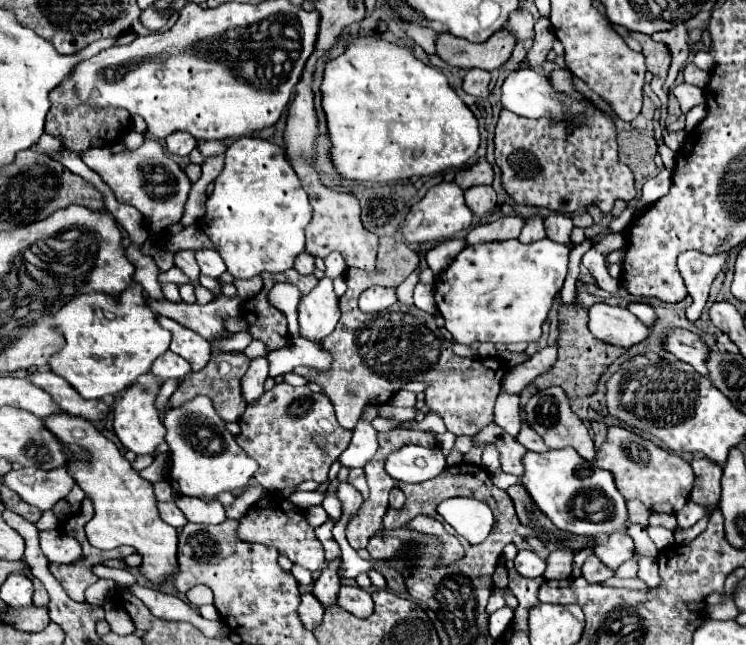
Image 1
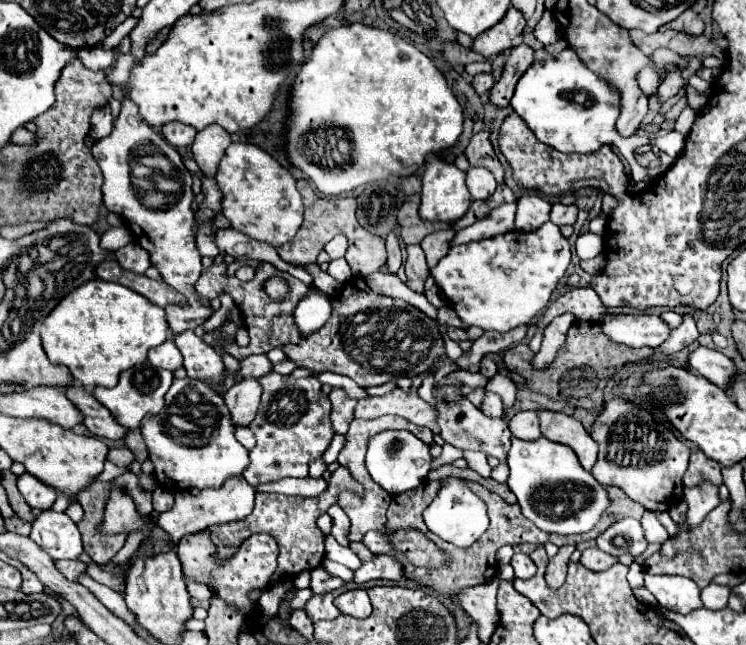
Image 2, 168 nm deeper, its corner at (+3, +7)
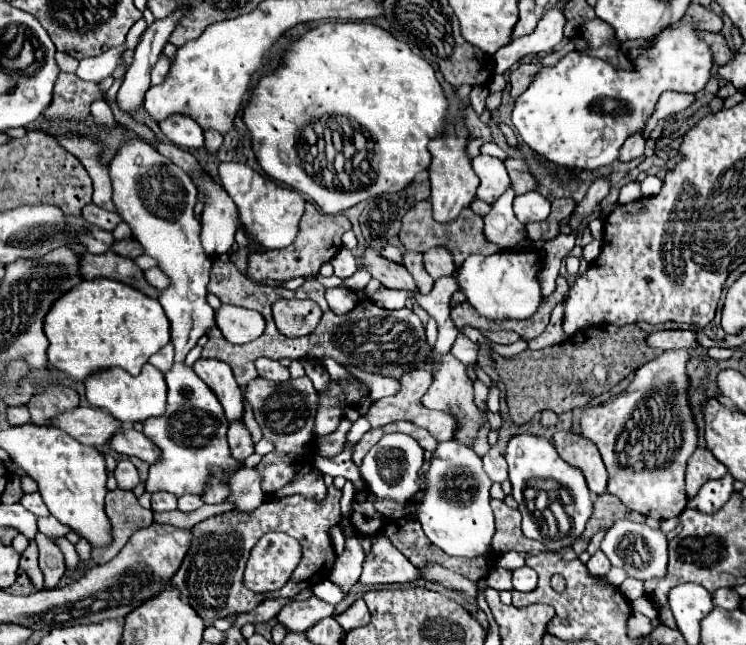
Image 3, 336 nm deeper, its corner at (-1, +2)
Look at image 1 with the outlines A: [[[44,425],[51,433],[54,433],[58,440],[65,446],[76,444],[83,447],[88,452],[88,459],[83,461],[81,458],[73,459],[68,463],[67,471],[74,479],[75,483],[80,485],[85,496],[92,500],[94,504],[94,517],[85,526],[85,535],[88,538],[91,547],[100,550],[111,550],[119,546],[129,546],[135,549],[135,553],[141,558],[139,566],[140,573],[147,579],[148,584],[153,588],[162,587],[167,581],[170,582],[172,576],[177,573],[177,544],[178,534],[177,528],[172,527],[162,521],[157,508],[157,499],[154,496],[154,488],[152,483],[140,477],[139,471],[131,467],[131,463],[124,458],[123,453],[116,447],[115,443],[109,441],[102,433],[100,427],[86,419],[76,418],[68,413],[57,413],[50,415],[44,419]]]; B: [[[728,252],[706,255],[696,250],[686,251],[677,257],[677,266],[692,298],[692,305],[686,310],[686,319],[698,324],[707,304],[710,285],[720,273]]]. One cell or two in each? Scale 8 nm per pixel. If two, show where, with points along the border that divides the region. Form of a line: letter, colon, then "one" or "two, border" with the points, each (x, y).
A: one
B: one

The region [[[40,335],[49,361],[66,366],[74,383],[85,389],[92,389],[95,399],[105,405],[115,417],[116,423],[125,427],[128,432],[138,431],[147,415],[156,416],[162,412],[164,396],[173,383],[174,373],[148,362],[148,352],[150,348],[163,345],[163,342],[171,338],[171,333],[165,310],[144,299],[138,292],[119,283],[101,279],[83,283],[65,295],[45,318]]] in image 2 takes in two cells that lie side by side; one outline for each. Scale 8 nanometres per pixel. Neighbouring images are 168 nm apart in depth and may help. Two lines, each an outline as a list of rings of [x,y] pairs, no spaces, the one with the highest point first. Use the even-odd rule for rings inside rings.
[[[101,279],[65,295],[42,322],[40,335],[49,361],[66,366],[74,383],[85,389],[114,388],[124,370],[148,360],[150,348],[171,338],[163,308],[126,286]]]
[[[145,360],[142,364],[124,370],[114,388],[99,386],[92,389],[95,399],[105,405],[115,417],[116,423],[125,427],[128,432],[138,431],[142,420],[147,415],[156,416],[162,412],[164,405],[164,396],[167,394],[171,383],[173,383],[173,372],[153,366],[151,362]]]

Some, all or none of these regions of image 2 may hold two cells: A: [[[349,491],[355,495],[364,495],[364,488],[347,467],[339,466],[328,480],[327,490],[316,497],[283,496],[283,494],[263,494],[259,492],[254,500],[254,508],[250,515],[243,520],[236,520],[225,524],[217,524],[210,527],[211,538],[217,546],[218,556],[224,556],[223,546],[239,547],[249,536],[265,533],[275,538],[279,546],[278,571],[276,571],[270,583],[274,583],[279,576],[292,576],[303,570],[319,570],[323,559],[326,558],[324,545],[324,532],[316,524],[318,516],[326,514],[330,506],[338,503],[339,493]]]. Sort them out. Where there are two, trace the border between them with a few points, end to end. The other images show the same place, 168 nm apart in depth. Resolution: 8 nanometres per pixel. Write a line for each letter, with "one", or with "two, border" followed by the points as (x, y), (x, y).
A: one

